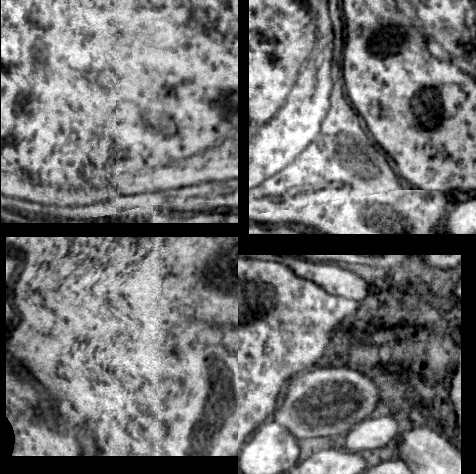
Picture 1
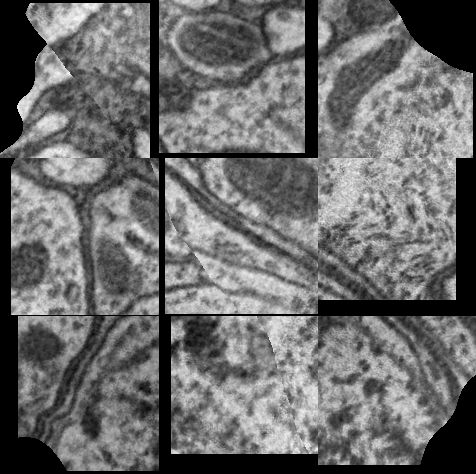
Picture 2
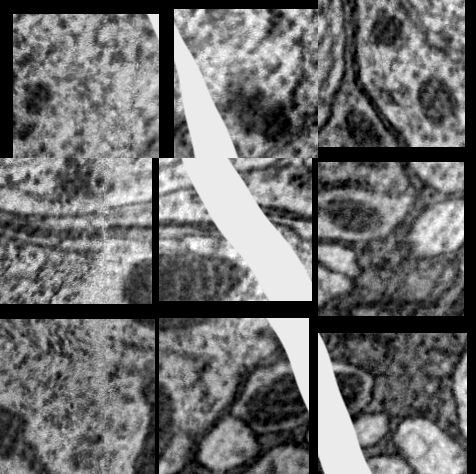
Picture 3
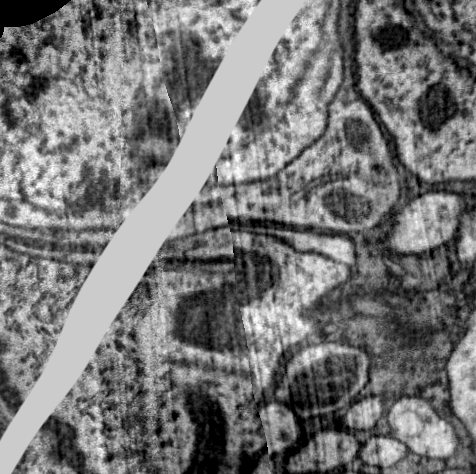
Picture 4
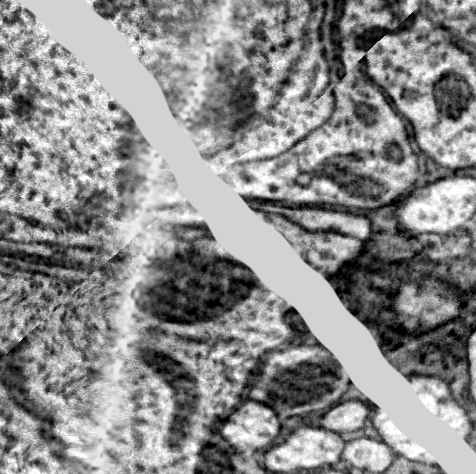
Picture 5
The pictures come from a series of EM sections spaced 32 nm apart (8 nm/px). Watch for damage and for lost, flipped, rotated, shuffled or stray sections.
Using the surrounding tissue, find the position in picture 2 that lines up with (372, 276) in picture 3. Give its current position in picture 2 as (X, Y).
(131, 124)

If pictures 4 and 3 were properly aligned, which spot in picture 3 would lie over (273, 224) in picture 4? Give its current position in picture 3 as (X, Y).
(272, 212)

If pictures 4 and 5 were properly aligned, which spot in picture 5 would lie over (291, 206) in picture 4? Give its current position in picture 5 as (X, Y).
(302, 185)

